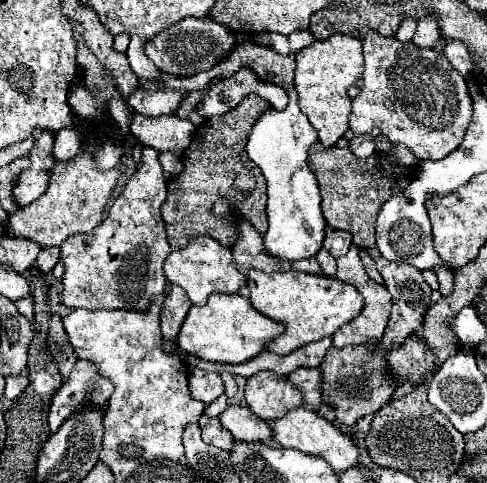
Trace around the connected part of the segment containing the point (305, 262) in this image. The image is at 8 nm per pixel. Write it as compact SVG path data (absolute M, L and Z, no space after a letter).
M311 257L311 259L301 259L301 261L293 261L293 263L291 263L291 269L295 269L295 271L305 271L305 273L321 273L319 263L317 263L315 257Z

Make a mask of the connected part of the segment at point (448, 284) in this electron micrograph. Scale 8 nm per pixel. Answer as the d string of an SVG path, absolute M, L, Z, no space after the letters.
M435 267L433 271L439 279L439 291L443 295L449 295L453 291L453 271L449 267Z

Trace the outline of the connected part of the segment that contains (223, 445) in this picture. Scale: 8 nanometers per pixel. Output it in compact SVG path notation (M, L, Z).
M215 417L215 419L207 419L203 423L203 441L209 443L209 445L215 445L219 449L227 449L231 451L233 445L235 445L235 439L233 435L221 425L221 421Z

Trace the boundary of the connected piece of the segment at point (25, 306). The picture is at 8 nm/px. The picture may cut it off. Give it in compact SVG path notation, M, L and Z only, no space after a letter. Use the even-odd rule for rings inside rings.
M27 297L27 299L23 299L23 301L15 301L15 305L17 305L19 313L21 313L27 321L33 323L33 297Z

